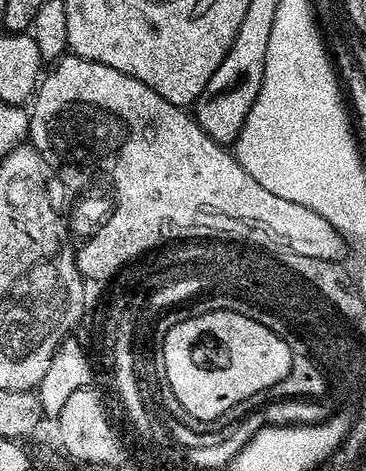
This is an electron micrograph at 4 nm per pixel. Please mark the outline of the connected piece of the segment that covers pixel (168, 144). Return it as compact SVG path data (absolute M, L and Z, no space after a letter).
M64 54L50 65L51 73L44 75L38 81L37 87L33 93L33 99L29 104L29 143L32 148L36 148L38 152L44 154L51 152L49 140L64 141L65 138L73 138L78 136L81 139L92 140L97 143L107 143L116 140L117 148L114 149L117 163L115 163L116 179L118 182L117 191L117 210L114 211L114 219L110 219L101 230L97 230L91 237L84 239L78 245L75 252L75 261L79 267L79 273L88 281L105 280L110 281L113 276L120 270L130 264L132 261L139 259L140 249L146 248L147 244L154 243L159 237L159 216L171 216L171 212L181 212L181 210L195 210L195 204L219 204L215 202L219 196L233 196L235 192L239 192L243 186L243 176L246 174L239 161L224 145L216 143L211 136L205 134L205 130L196 122L194 115L186 107L169 102L165 98L161 98L161 94L157 94L157 90L153 90L149 86L145 86L145 82L141 82L137 78L133 78L129 74L121 74L121 70L113 70L113 66L105 66L101 62L89 62L85 58L74 54Z

